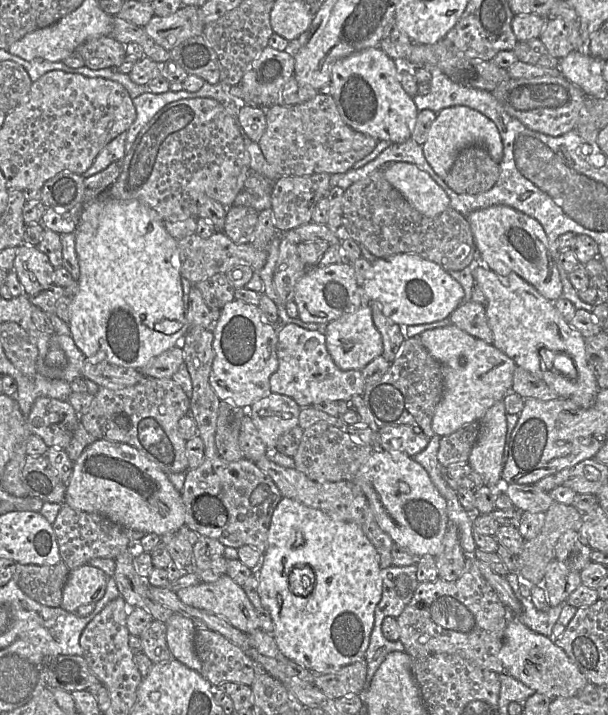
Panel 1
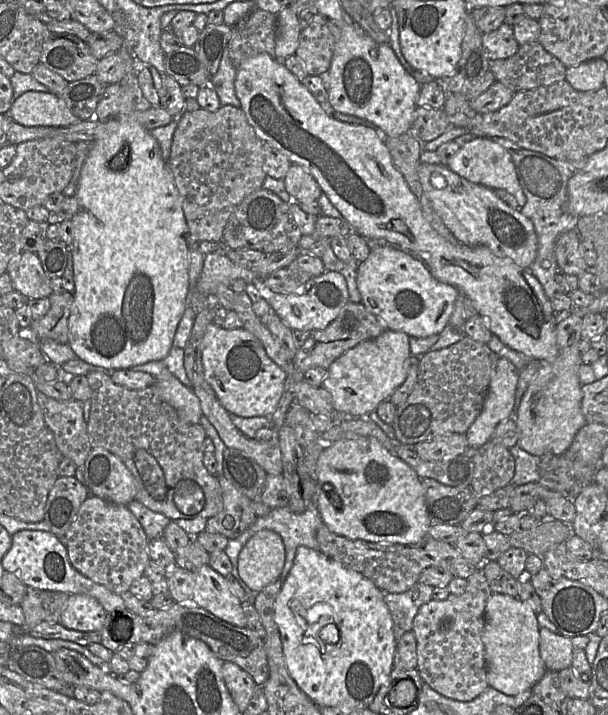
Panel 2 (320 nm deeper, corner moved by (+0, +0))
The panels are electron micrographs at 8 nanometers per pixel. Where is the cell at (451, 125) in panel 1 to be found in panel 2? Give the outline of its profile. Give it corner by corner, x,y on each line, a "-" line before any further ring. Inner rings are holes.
474,137
464,144
457,153
446,163
447,167
460,177
481,184
492,190
503,189
512,194
519,207
526,203
526,197
518,181
515,166
510,154
501,145
493,142
490,138

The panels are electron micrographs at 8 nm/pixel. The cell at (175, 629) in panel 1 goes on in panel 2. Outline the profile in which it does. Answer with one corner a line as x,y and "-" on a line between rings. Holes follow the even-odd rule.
25,529
16,532
12,535
10,549
2,559
4,570
13,573
27,587
92,596
101,603
107,613
126,609
122,595
92,581
73,567
62,538
42,530

